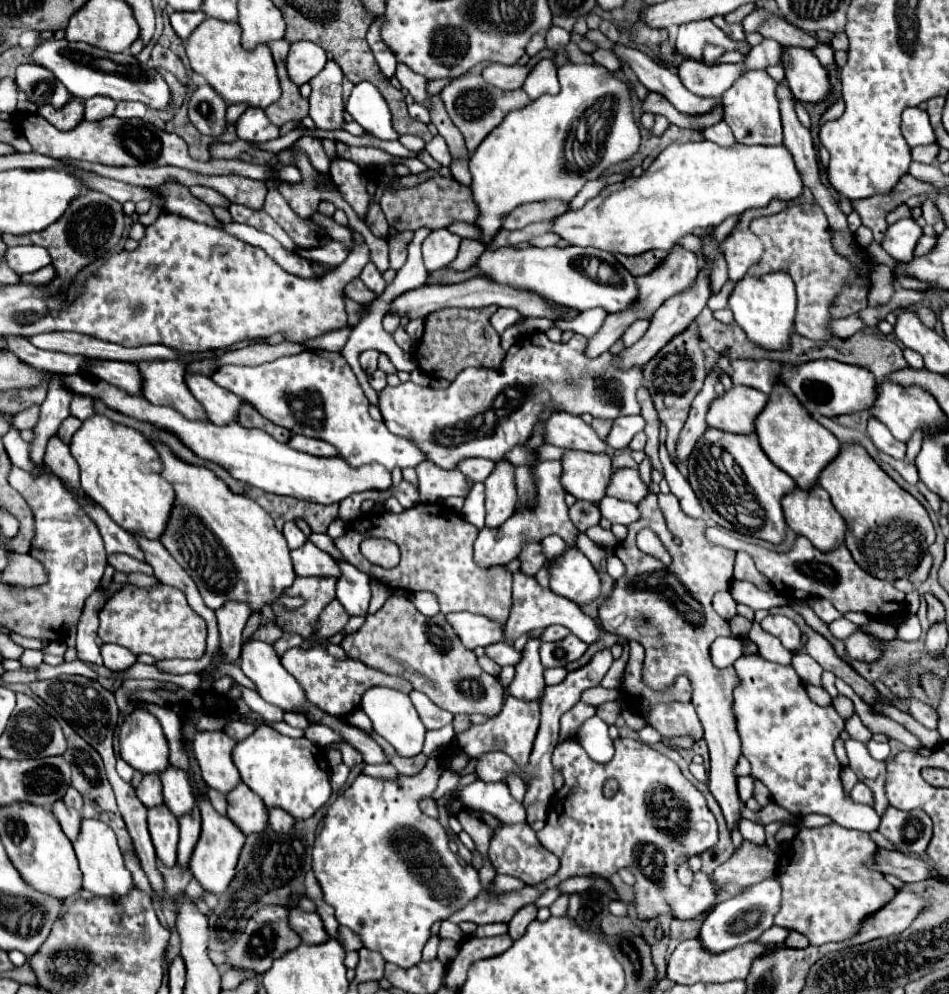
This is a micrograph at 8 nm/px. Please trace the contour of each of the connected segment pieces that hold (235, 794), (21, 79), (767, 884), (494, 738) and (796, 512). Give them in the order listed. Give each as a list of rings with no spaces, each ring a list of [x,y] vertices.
[[[244,783],[226,793],[228,799],[228,817],[242,829],[244,835],[260,833],[268,825],[268,809],[260,797]]]
[[[20,65],[16,69],[16,83],[20,91],[24,91],[38,107],[50,103],[52,107],[62,109],[72,99],[68,89],[54,77],[54,73],[40,65]]]
[[[770,875],[762,879],[760,883],[746,887],[732,899],[718,903],[708,913],[708,917],[704,919],[700,927],[702,945],[706,945],[706,949],[712,949],[712,953],[722,953],[724,949],[732,949],[748,941],[756,941],[766,929],[774,925],[774,917],[778,909],[780,909],[780,883],[774,875]]]
[[[508,697],[504,703],[504,709],[498,717],[494,719],[486,719],[484,723],[472,725],[470,729],[466,729],[464,733],[454,737],[454,743],[464,749],[464,753],[468,757],[476,757],[478,753],[486,753],[486,751],[502,751],[510,757],[514,757],[514,761],[518,765],[526,765],[530,751],[532,751],[532,743],[538,731],[538,723],[540,723],[540,705],[536,701],[518,701],[514,697]]]
[[[814,485],[810,487],[808,491],[796,487],[794,491],[786,493],[782,497],[782,509],[784,509],[784,519],[786,519],[786,525],[796,531],[798,535],[804,535],[810,539],[810,543],[822,551],[826,549],[834,549],[834,545],[838,543],[844,543],[844,533],[846,533],[846,523],[844,519],[836,513],[828,493],[820,487],[820,485]]]

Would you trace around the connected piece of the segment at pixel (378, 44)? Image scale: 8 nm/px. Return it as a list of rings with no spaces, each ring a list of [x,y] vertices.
[[[378,17],[368,29],[368,45],[376,57],[376,63],[382,71],[382,75],[386,79],[392,79],[394,71],[396,71],[396,61],[394,61],[394,55],[390,53],[390,49],[386,49],[386,45],[382,45],[382,41],[378,37],[378,25],[382,25],[382,17]]]

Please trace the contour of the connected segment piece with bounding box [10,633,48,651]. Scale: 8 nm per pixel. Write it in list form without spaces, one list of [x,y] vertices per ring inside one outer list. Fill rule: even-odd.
[[[10,635],[14,641],[18,641],[18,645],[22,645],[24,649],[38,649],[38,651],[42,651],[48,643],[44,643],[44,641],[40,641],[40,639],[26,639],[26,637],[22,637],[22,635]]]

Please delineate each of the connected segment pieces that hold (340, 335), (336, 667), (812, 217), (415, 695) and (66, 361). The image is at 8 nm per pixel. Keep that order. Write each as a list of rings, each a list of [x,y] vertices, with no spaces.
[[[352,327],[340,329],[338,333],[326,333],[326,337],[316,337],[314,341],[306,341],[304,345],[308,349],[324,349],[324,351],[342,351],[344,343],[348,341]]]
[[[314,647],[314,649],[290,649],[282,655],[282,665],[294,675],[294,679],[300,683],[300,687],[306,693],[306,699],[316,705],[318,709],[322,709],[328,715],[334,717],[346,717],[348,713],[352,713],[354,709],[358,709],[362,695],[370,689],[370,687],[392,687],[398,689],[402,693],[410,693],[412,691],[412,683],[402,679],[402,677],[392,677],[386,675],[378,669],[372,669],[368,665],[364,665],[362,661],[354,661],[354,659],[336,659],[332,657],[324,647]]]
[[[788,205],[782,213],[756,217],[750,223],[750,231],[762,241],[762,259],[748,269],[748,275],[766,275],[774,271],[784,271],[792,277],[798,291],[798,309],[794,317],[794,331],[808,339],[830,339],[828,321],[830,301],[838,291],[848,285],[854,277],[852,265],[844,257],[838,257],[832,249],[832,229],[828,227],[826,215],[820,205]]]
[[[412,691],[410,699],[412,699],[412,705],[416,707],[416,711],[418,711],[418,715],[420,715],[420,719],[422,719],[422,723],[424,723],[426,729],[440,729],[440,727],[452,723],[454,715],[446,713],[438,705],[434,705],[424,693]]]
[[[10,337],[10,351],[14,351],[24,363],[48,371],[48,373],[58,373],[58,375],[70,375],[70,373],[78,373],[80,371],[80,363],[84,361],[82,355],[68,355],[68,353],[60,353],[60,351],[42,351],[34,345],[30,345],[30,341],[26,337]]]

